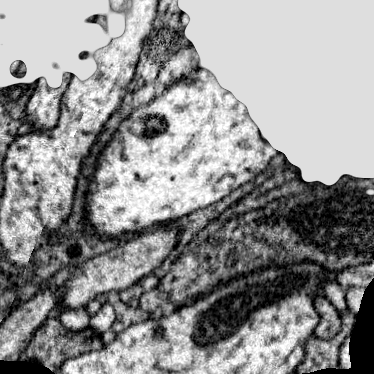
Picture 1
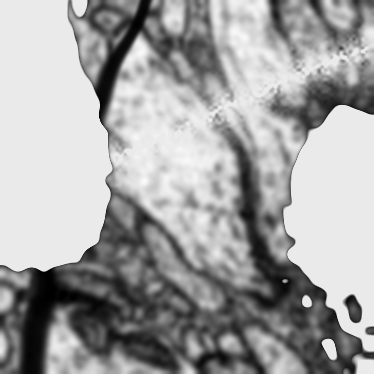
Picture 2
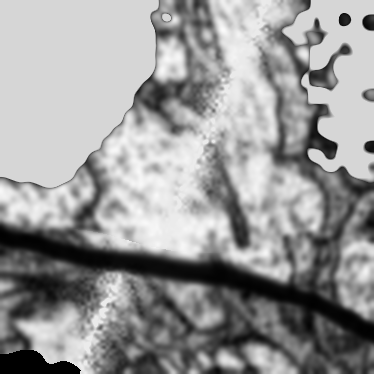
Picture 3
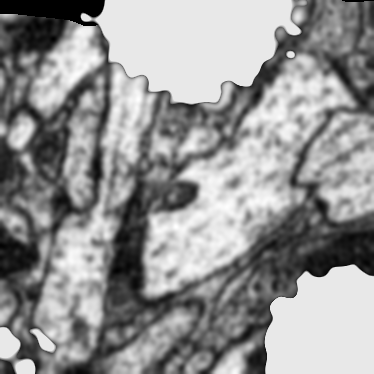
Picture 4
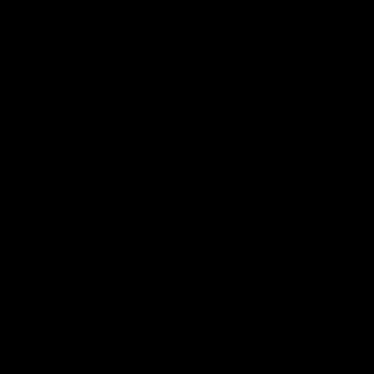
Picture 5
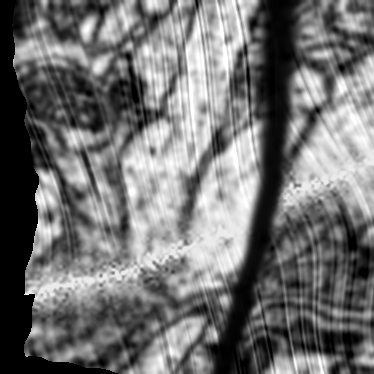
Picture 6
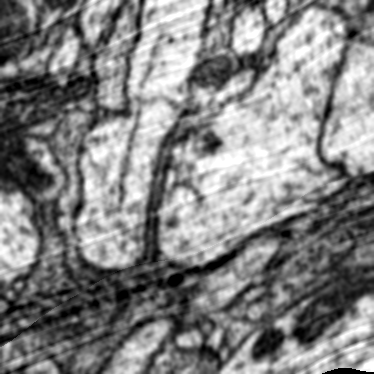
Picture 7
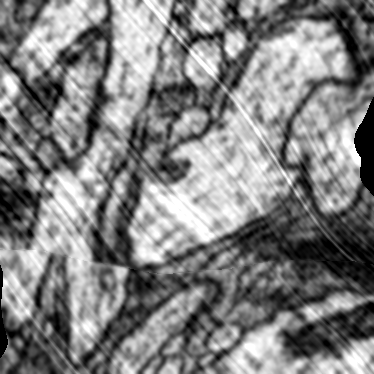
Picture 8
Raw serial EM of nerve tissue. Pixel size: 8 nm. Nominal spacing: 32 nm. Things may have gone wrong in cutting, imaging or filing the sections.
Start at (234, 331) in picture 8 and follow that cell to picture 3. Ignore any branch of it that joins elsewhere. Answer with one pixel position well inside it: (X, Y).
(161, 336)

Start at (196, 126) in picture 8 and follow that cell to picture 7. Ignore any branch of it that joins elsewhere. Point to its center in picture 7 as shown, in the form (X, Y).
(239, 83)

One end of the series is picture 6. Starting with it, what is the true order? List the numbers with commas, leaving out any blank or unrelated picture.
6, 2, 3, 7, 1, 4, 8

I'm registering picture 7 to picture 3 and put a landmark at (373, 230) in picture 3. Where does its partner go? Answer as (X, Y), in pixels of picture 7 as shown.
(28, 185)

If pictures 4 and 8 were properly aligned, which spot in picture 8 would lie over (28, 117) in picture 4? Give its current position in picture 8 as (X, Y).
(18, 74)

